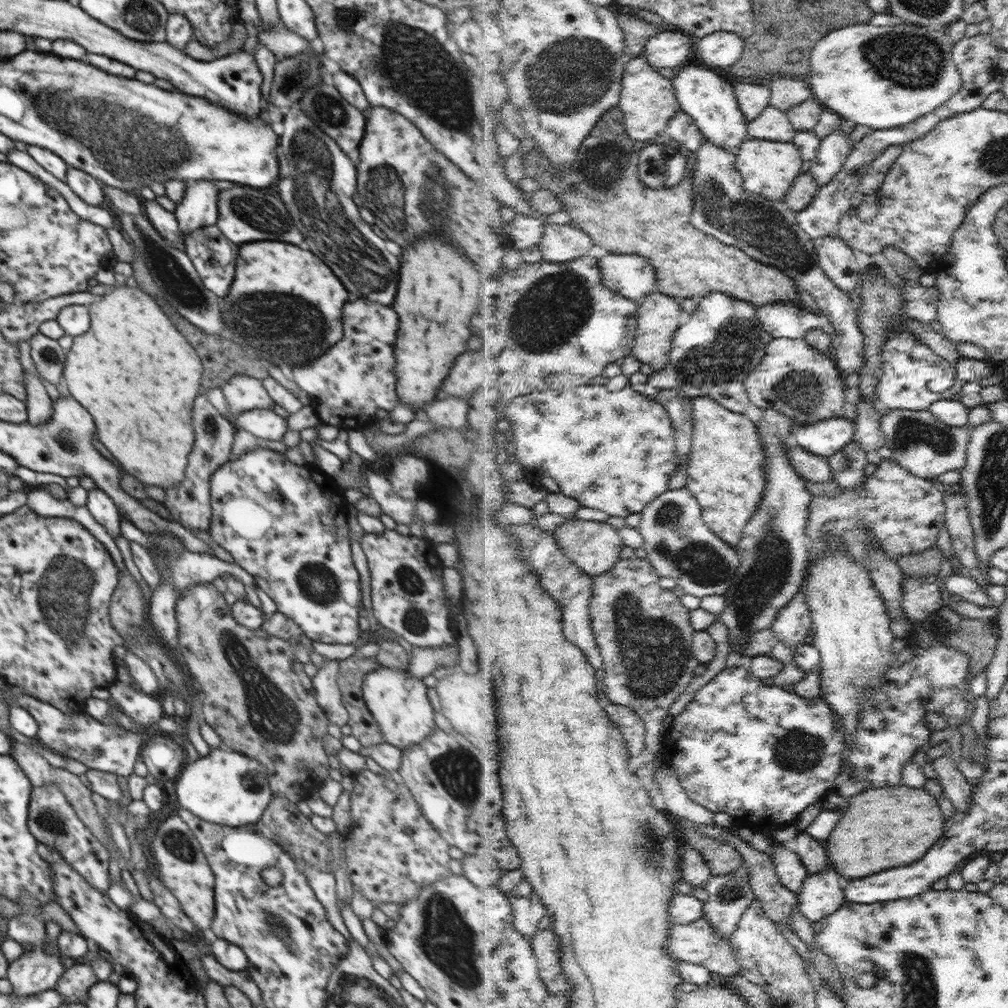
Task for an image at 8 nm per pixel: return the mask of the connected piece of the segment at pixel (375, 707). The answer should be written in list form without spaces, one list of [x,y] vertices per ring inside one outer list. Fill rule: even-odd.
[[[380,666],[368,673],[363,680],[363,700],[376,719],[384,742],[402,750],[422,742],[436,727],[426,684],[422,679],[412,677],[408,670]]]

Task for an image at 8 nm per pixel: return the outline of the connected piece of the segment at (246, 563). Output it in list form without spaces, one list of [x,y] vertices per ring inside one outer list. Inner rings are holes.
[[[254,448],[252,452],[244,452],[236,460],[226,461],[211,476],[210,486],[210,507],[212,507],[212,516],[208,528],[212,539],[216,544],[222,546],[228,551],[236,565],[239,565],[245,572],[248,572],[255,581],[257,587],[266,593],[276,606],[278,611],[288,616],[312,641],[323,642],[326,644],[350,644],[356,642],[360,637],[358,618],[362,609],[361,583],[359,573],[357,572],[352,560],[350,547],[350,532],[347,517],[348,502],[345,499],[344,489],[339,486],[337,481],[328,476],[315,465],[297,465],[290,462],[284,454],[267,448]]]

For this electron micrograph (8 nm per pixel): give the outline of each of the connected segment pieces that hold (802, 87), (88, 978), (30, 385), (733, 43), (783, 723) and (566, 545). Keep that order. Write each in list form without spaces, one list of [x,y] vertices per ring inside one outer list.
[[[773,75],[770,86],[773,88],[771,105],[786,112],[808,100],[815,98],[813,87],[804,82],[786,75]]]
[[[79,961],[67,968],[58,979],[55,989],[64,997],[64,1002],[86,1001],[89,988],[98,982],[98,977],[90,963]]]
[[[24,370],[24,383],[26,383],[27,398],[25,404],[27,406],[28,420],[32,426],[40,426],[46,424],[52,416],[54,409],[53,401],[48,396],[46,388],[42,382],[34,375]]]
[[[730,31],[715,32],[697,43],[697,49],[707,64],[724,66],[724,69],[731,69],[739,63],[746,47],[747,39]]]
[[[743,666],[726,667],[718,676],[711,680],[706,686],[699,690],[693,701],[687,704],[685,710],[676,717],[673,728],[666,736],[666,745],[671,749],[672,756],[670,758],[672,766],[678,772],[678,778],[682,782],[681,786],[686,788],[688,794],[704,806],[708,807],[712,812],[727,812],[733,817],[740,808],[746,808],[748,812],[744,812],[744,816],[748,818],[758,814],[764,818],[774,818],[776,822],[788,826],[788,822],[794,822],[796,818],[800,818],[802,812],[806,812],[810,806],[818,804],[818,802],[826,799],[826,794],[830,790],[836,788],[836,780],[842,774],[844,766],[844,750],[848,748],[848,739],[846,739],[846,731],[840,729],[838,724],[838,713],[832,707],[830,701],[820,697],[818,699],[804,698],[796,692],[788,692],[780,686],[768,686],[763,680],[753,672],[752,669],[746,670]]]
[[[573,518],[565,522],[554,533],[563,552],[576,562],[587,574],[596,578],[612,571],[616,564],[623,560],[624,540],[614,528],[605,522]]]

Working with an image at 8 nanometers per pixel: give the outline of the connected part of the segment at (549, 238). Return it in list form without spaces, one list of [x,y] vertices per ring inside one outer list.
[[[572,221],[548,222],[545,235],[539,244],[543,258],[552,262],[567,263],[590,254],[595,240]]]

